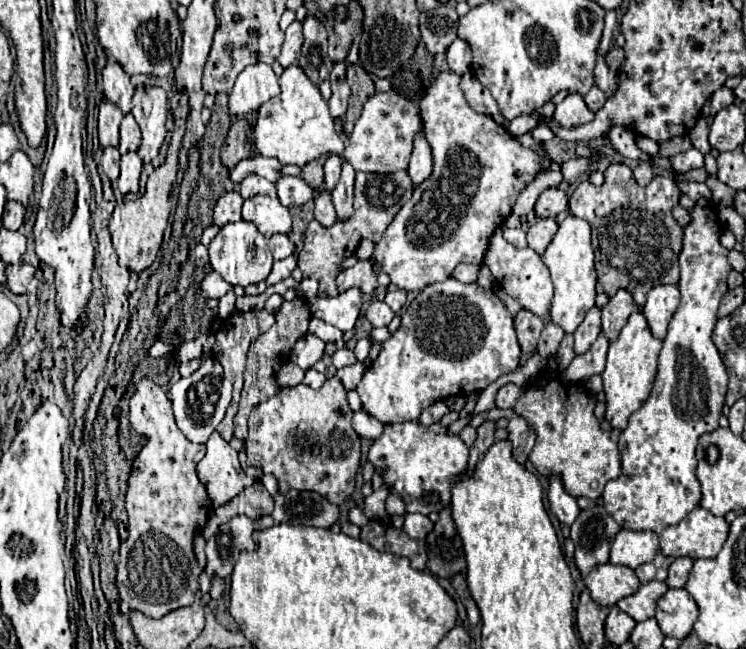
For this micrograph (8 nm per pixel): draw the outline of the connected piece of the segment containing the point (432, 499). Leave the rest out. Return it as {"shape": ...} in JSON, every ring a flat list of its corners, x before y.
{"shape":[[412,420,386,424,384,434,374,440,368,460,376,466,376,470,388,468,384,484,390,492,404,500,408,512,430,514,440,512,450,504,450,490,468,466,468,446,460,440,460,436,450,436,438,422,424,428]]}

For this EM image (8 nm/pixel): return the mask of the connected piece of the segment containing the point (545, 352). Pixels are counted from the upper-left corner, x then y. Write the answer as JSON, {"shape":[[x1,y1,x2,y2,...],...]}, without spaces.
{"shape":[[546,322,544,330,542,330,542,336,540,336,540,342,538,342,538,354,542,358,552,356,558,350,562,338,564,338,564,330,554,322]]}

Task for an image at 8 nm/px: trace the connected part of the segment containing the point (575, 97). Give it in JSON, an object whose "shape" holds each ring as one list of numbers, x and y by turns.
{"shape":[[568,94,554,110,554,120,562,128,574,128,594,120,594,112,586,106,580,94]]}

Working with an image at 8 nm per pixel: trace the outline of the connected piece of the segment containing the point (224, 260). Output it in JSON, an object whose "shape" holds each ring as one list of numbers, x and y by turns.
{"shape":[[232,222,220,228,216,238,208,246,210,250,210,266,216,270,228,284,232,286,242,286,246,288,248,284,258,284,268,278,270,268,272,268,272,254,268,250,266,238,260,236,258,228,250,222]]}

